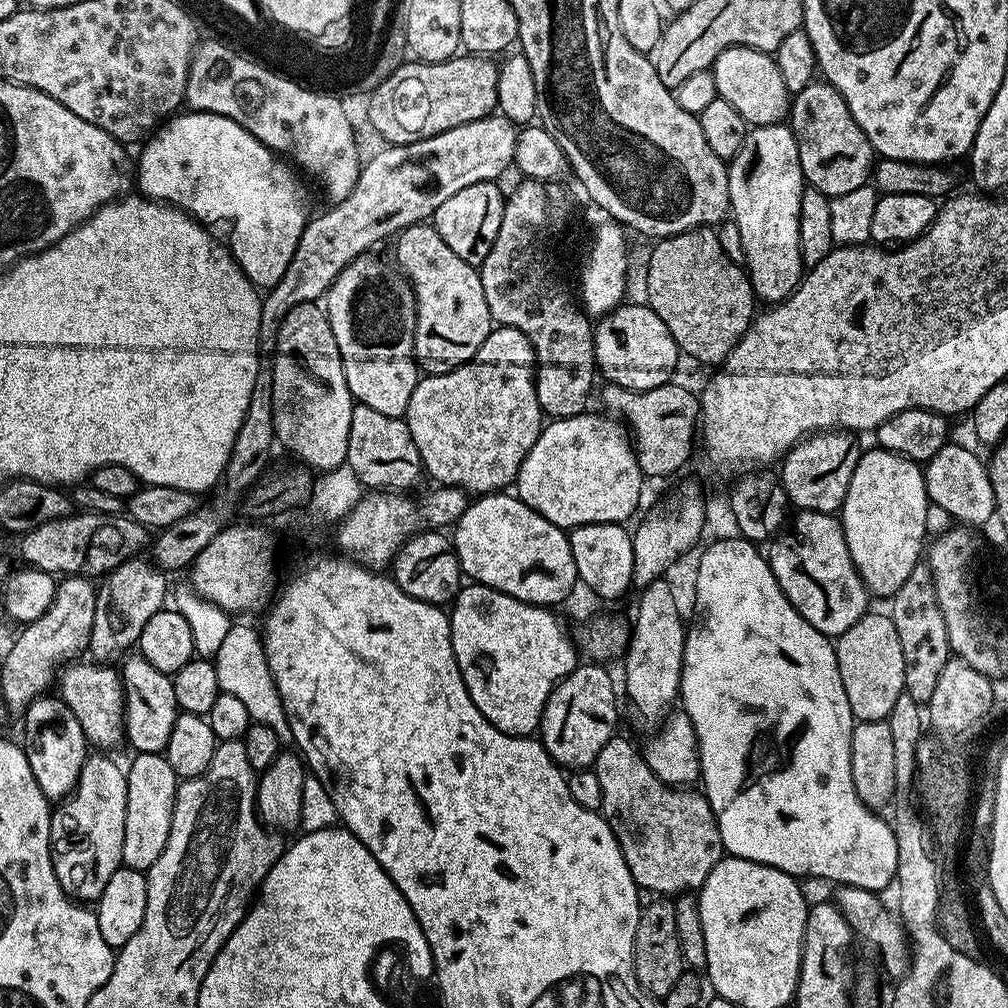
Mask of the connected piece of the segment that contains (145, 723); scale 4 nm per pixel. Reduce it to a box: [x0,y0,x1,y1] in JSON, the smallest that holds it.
[122,654,178,753]

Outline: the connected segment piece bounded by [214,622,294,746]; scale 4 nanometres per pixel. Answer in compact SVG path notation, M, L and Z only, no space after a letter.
M233 623L214 657L214 663L218 670L221 691L232 693L236 698L241 699L253 723L270 726L281 745L291 745L294 742L293 734L290 732L289 722L286 721L286 714L282 709L277 684L266 662L263 639L259 631L246 624Z

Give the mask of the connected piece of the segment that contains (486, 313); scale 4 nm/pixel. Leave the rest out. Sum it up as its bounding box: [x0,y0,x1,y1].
[395,223,494,373]

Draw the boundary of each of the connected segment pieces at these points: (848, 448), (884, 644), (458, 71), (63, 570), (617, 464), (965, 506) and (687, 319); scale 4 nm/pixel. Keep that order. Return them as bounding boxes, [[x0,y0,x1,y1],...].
[[778,430,862,513],[834,611,906,721],[367,54,499,145],[19,510,150,578],[514,410,646,530],[924,442,996,528],[646,228,758,364]]

